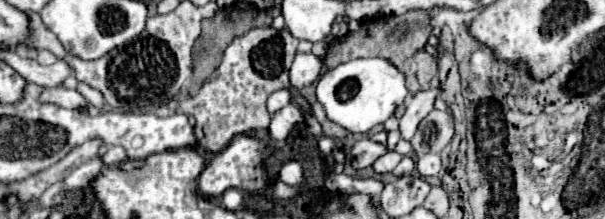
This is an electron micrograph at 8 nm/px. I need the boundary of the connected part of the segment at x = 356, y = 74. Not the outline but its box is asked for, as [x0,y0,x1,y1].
[316,57,408,135]

